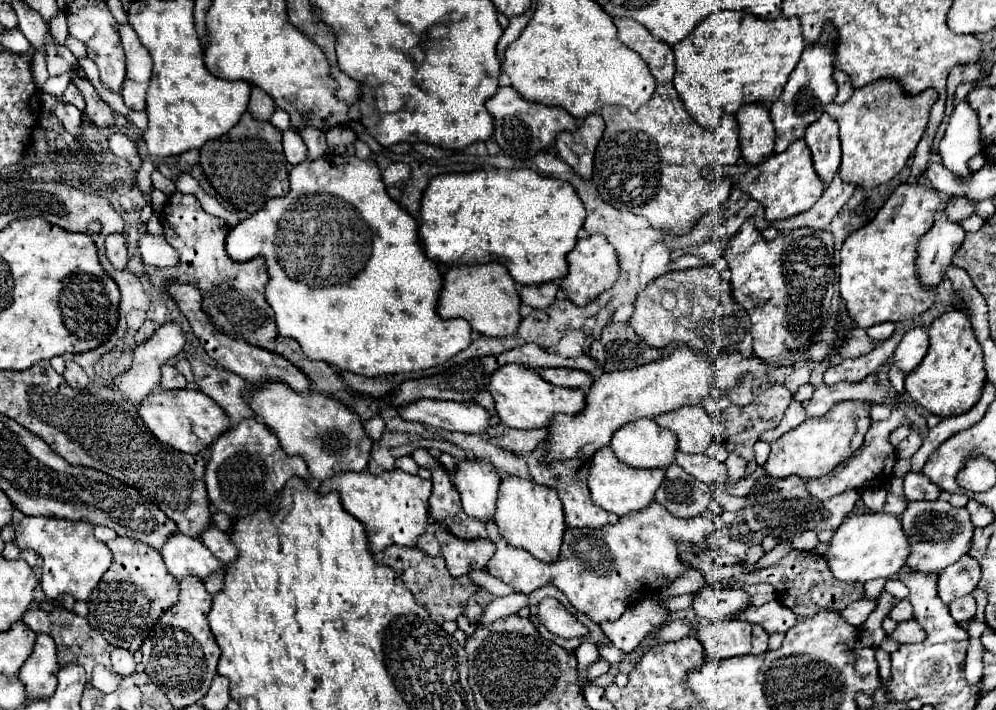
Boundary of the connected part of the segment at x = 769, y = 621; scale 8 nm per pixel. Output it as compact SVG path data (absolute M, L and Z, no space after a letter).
M772 600L772 602L764 604L764 606L754 608L754 614L752 614L752 606L744 608L744 610L736 612L736 614L732 614L728 620L734 620L734 618L746 620L750 624L756 622L756 624L764 626L764 630L768 634L788 632L798 622L798 616L790 608L784 608L784 604L780 604L778 600Z

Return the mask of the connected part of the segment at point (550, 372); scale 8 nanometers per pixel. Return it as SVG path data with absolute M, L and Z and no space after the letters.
M546 368L546 370L540 370L540 376L550 384L562 386L562 388L586 390L594 384L594 378L588 372L572 370L572 368Z

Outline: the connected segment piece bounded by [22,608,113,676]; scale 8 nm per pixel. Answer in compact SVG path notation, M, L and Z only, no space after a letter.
M28 608L28 612L24 612L22 616L24 624L28 628L32 628L34 632L44 632L50 634L58 646L58 662L70 664L70 662L80 662L86 668L86 674L92 674L92 668L96 664L111 664L109 652L113 647L104 640L102 634L98 634L96 630L90 628L88 620L82 616L76 616L74 612L68 612L64 608L56 608L52 612L44 612L38 608Z

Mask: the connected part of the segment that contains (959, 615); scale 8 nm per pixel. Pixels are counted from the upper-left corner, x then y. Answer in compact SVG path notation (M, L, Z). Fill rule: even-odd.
M968 594L968 596L960 598L960 600L954 600L954 602L950 604L950 614L952 614L952 618L954 618L958 624L972 620L974 614L976 614L976 600L974 600L974 596Z

